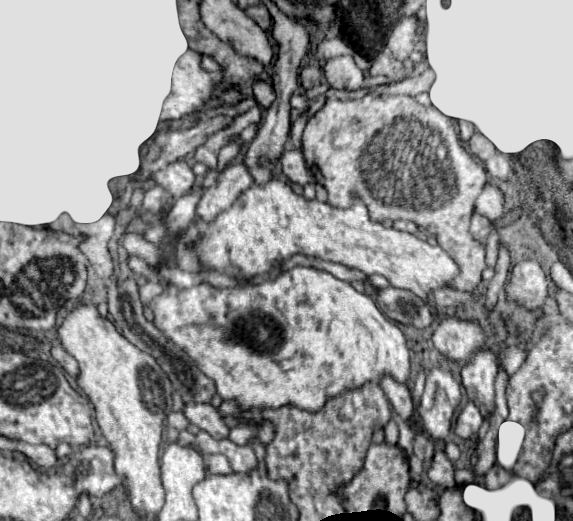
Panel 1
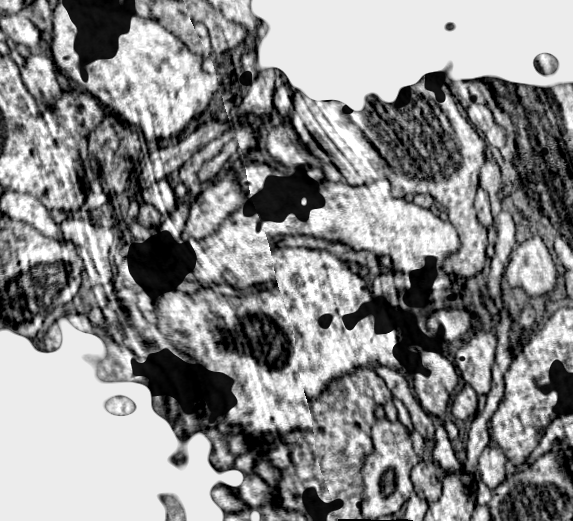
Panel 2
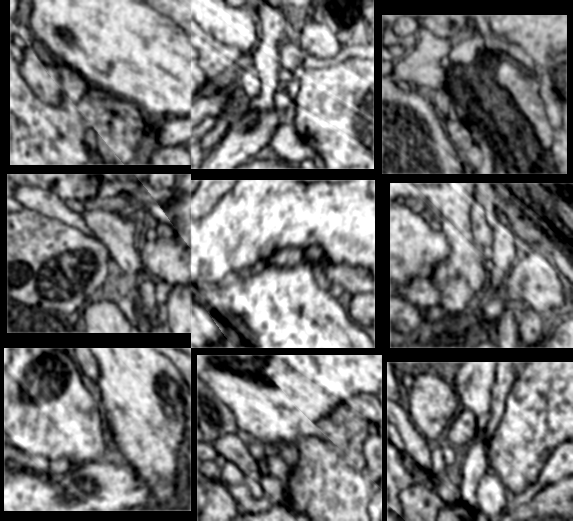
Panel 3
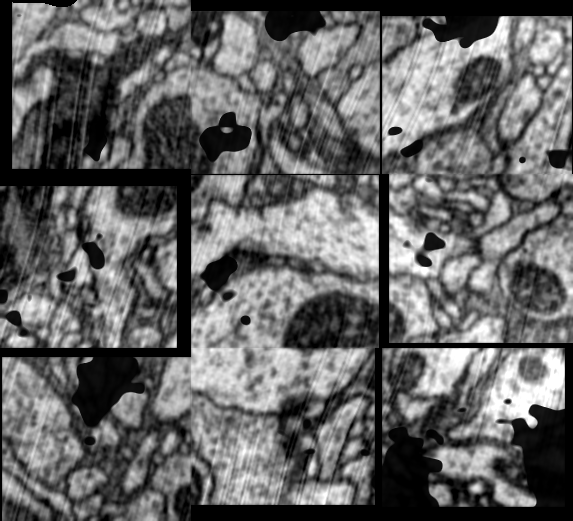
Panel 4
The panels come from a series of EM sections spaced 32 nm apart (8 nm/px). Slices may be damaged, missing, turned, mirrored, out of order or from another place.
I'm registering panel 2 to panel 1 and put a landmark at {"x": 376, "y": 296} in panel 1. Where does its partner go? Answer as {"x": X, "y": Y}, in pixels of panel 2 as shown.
{"x": 372, "y": 278}

